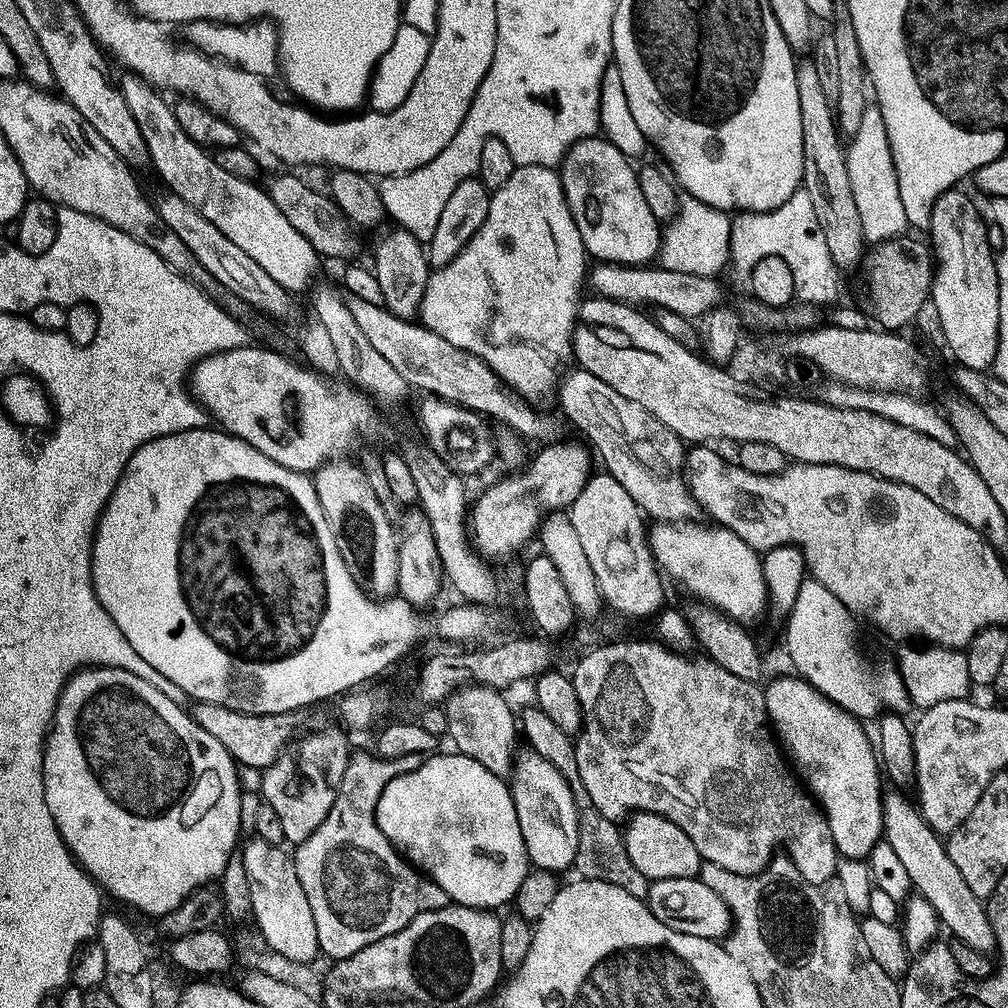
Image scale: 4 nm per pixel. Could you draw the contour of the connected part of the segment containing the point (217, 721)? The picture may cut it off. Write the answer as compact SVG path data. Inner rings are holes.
M196 702L191 705L190 711L194 722L206 730L226 746L237 765L252 767L259 770L268 768L280 755L285 752L290 744L297 739L300 728L299 711L279 712L278 714L250 714L230 710L226 706L218 706L210 702Z

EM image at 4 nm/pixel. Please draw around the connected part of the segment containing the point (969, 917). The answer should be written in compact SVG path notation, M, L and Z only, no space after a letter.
M900 790L885 791L884 798L884 831L883 839L888 841L898 854L899 861L906 868L911 887L930 906L934 906L940 923L949 928L962 943L976 952L992 952L996 946L996 935L990 926L988 909L985 901L966 886L958 866L950 862L950 854L945 841L924 821L919 807L911 799L904 797Z

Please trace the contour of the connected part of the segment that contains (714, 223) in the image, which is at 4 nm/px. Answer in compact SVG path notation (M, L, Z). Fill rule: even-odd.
M681 191L677 202L676 216L663 225L658 253L659 267L678 270L678 274L698 274L719 277L720 271L730 264L730 230L732 222L729 213L714 206L706 206L690 193Z

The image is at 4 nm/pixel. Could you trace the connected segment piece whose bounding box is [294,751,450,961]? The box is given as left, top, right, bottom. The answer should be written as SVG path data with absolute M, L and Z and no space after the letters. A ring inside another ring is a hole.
M357 751L350 756L337 797L334 798L325 820L294 848L298 882L302 882L302 890L306 890L306 898L314 914L314 930L318 930L321 953L325 957L332 956L333 961L358 954L362 946L370 946L370 942L378 942L402 930L411 920L418 918L418 914L445 908L450 903L446 890L442 890L442 886L438 886L409 864L376 825L378 798L382 790L386 790L386 782L413 772L422 762L421 754L406 754L393 760L383 760L371 751L368 752Z

